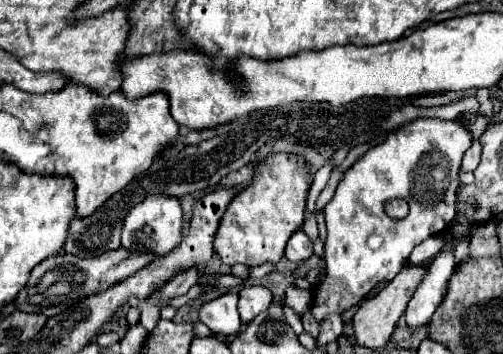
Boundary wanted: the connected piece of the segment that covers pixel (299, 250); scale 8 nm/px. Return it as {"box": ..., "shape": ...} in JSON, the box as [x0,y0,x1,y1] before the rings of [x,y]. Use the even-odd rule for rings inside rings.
{"box":[285,230,313,264],"shape":[[[297,230],[291,240],[287,242],[287,248],[285,248],[285,258],[289,262],[295,262],[295,264],[301,264],[305,262],[307,258],[313,256],[313,242],[307,238],[307,234],[303,230]]]}

